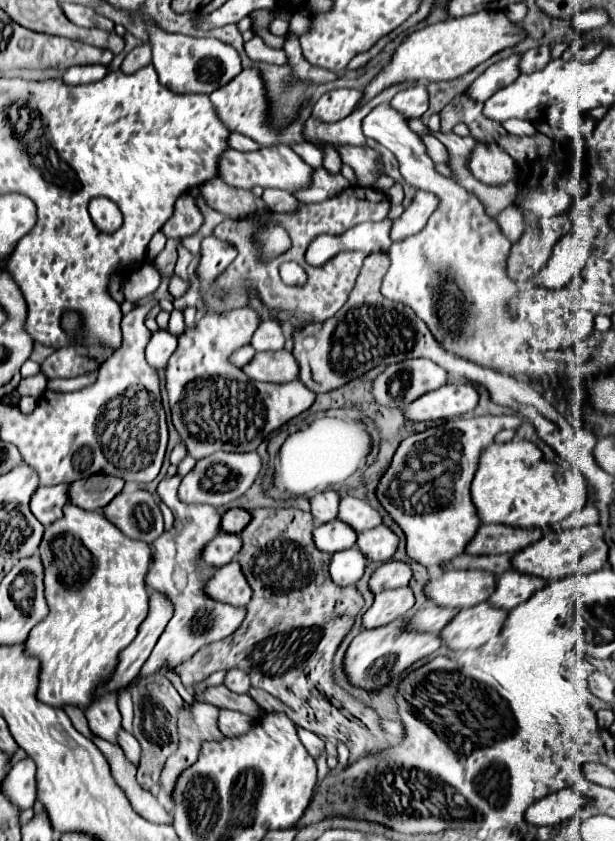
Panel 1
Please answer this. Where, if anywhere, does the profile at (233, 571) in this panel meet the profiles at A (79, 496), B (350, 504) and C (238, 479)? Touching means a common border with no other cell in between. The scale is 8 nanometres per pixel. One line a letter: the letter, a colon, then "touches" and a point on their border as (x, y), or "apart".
A: apart
B: apart
C: apart

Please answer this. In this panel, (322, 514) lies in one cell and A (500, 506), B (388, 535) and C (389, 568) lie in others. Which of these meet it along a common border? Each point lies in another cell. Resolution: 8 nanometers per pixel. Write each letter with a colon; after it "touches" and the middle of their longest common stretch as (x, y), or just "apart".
A: apart
B: apart
C: apart

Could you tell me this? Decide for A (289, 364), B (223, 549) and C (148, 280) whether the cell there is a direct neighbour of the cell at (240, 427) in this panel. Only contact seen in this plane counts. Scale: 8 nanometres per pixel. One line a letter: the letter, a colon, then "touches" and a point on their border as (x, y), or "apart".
A: touches (265, 382)
B: apart
C: apart

